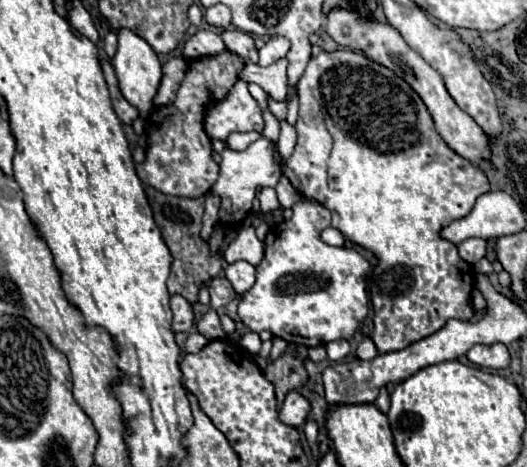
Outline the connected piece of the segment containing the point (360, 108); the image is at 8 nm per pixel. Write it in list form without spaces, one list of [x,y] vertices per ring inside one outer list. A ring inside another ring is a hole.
[[[337,50],[337,52],[319,52],[317,56],[313,56],[311,60],[309,60],[309,64],[307,64],[307,68],[305,68],[305,72],[303,72],[303,76],[301,76],[301,80],[299,80],[299,84],[297,84],[297,94],[299,94],[299,118],[297,118],[297,146],[295,146],[295,152],[293,152],[293,156],[287,160],[287,164],[285,164],[285,176],[291,180],[291,184],[303,194],[303,196],[307,196],[307,198],[315,198],[315,200],[319,200],[323,206],[327,206],[329,210],[331,210],[331,214],[333,214],[333,228],[337,228],[339,232],[343,232],[345,234],[345,238],[349,238],[351,242],[355,242],[355,244],[359,244],[359,246],[363,246],[363,248],[367,248],[367,250],[373,250],[375,252],[375,256],[379,258],[379,266],[373,270],[373,276],[371,276],[371,286],[369,286],[369,294],[371,294],[371,302],[373,302],[373,310],[375,310],[375,318],[373,318],[373,322],[375,322],[375,330],[373,330],[373,336],[371,336],[371,340],[375,342],[375,346],[377,346],[377,350],[381,352],[381,354],[385,354],[385,352],[393,352],[393,350],[403,350],[403,348],[407,348],[409,344],[413,344],[413,342],[417,342],[417,340],[421,340],[421,338],[427,338],[427,336],[431,336],[431,334],[435,334],[439,328],[443,328],[445,326],[445,322],[447,320],[451,320],[451,318],[457,318],[457,320],[471,320],[471,316],[475,314],[475,310],[473,310],[473,306],[471,306],[471,290],[473,290],[473,274],[475,274],[475,270],[465,262],[465,260],[461,260],[459,258],[459,254],[457,254],[457,248],[451,244],[451,242],[447,242],[447,240],[443,240],[443,238],[439,238],[439,230],[443,228],[443,226],[447,226],[451,220],[457,220],[457,218],[463,218],[463,216],[467,216],[467,212],[471,212],[471,208],[473,208],[473,204],[475,204],[475,200],[481,196],[481,194],[485,194],[487,190],[489,190],[489,180],[487,180],[487,176],[483,174],[483,170],[481,168],[477,168],[475,164],[471,164],[469,160],[465,160],[463,156],[459,156],[457,152],[453,152],[445,142],[443,142],[443,138],[437,134],[437,130],[435,130],[435,124],[433,124],[433,118],[431,118],[431,114],[429,114],[429,110],[427,110],[427,106],[423,104],[423,100],[419,98],[419,94],[403,80],[403,78],[399,78],[395,72],[391,72],[389,68],[385,68],[385,66],[381,66],[381,64],[377,64],[377,62],[371,62],[369,58],[365,58],[363,54],[357,54],[357,52],[353,52],[353,50]],[[323,98],[329,98],[327,100],[327,112],[329,112],[329,116],[333,118],[333,122],[345,132],[345,136],[349,136],[349,138],[355,138],[357,140],[357,148],[333,148],[333,152],[331,152],[331,146],[333,146],[333,138],[331,138],[331,134],[327,132],[327,126],[325,126],[325,120],[323,120],[323,114],[321,114],[321,106],[319,106],[319,102],[323,100]]]

